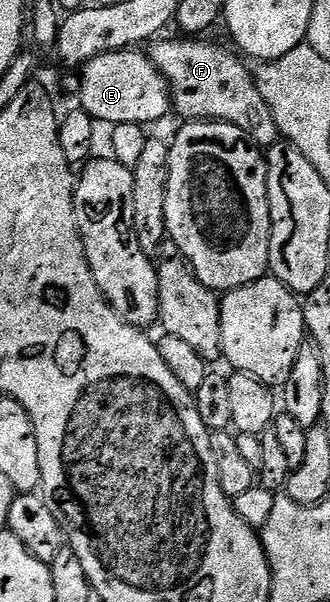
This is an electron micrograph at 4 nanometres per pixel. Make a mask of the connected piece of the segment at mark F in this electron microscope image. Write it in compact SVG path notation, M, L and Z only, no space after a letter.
M162 38L152 44L154 47L151 50L152 61L157 71L169 82L176 106L193 111L192 118L197 121L220 121L235 125L262 149L268 149L278 142L275 117L263 93L257 88L254 72L245 68L246 60L225 47L200 43L200 38L180 38Z

